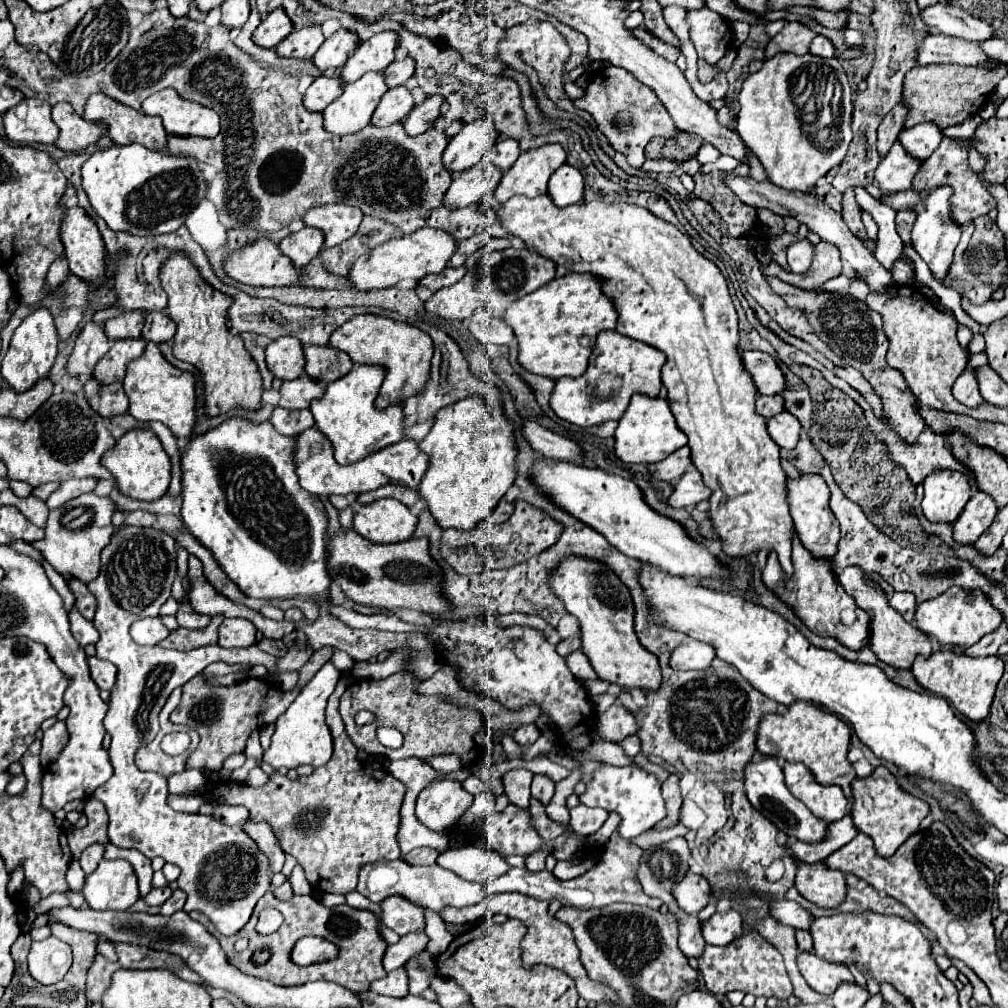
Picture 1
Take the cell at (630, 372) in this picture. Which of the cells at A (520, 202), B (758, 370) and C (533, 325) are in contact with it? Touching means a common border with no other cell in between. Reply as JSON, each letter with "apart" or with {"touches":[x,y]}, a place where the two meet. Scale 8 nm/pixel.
{"A":{"touches":[647,345]},"B":"apart","C":{"touches":[589,356]}}

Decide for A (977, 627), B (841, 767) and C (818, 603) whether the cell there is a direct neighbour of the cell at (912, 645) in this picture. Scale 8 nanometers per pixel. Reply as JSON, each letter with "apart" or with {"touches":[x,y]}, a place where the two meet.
{"A":{"touches":[918,629]},"B":"apart","C":{"touches":[857,607]}}

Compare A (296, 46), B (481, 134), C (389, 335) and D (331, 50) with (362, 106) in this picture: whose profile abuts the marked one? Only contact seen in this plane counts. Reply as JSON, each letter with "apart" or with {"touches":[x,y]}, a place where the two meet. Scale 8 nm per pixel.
{"A":"apart","B":"apart","C":"apart","D":"apart"}

